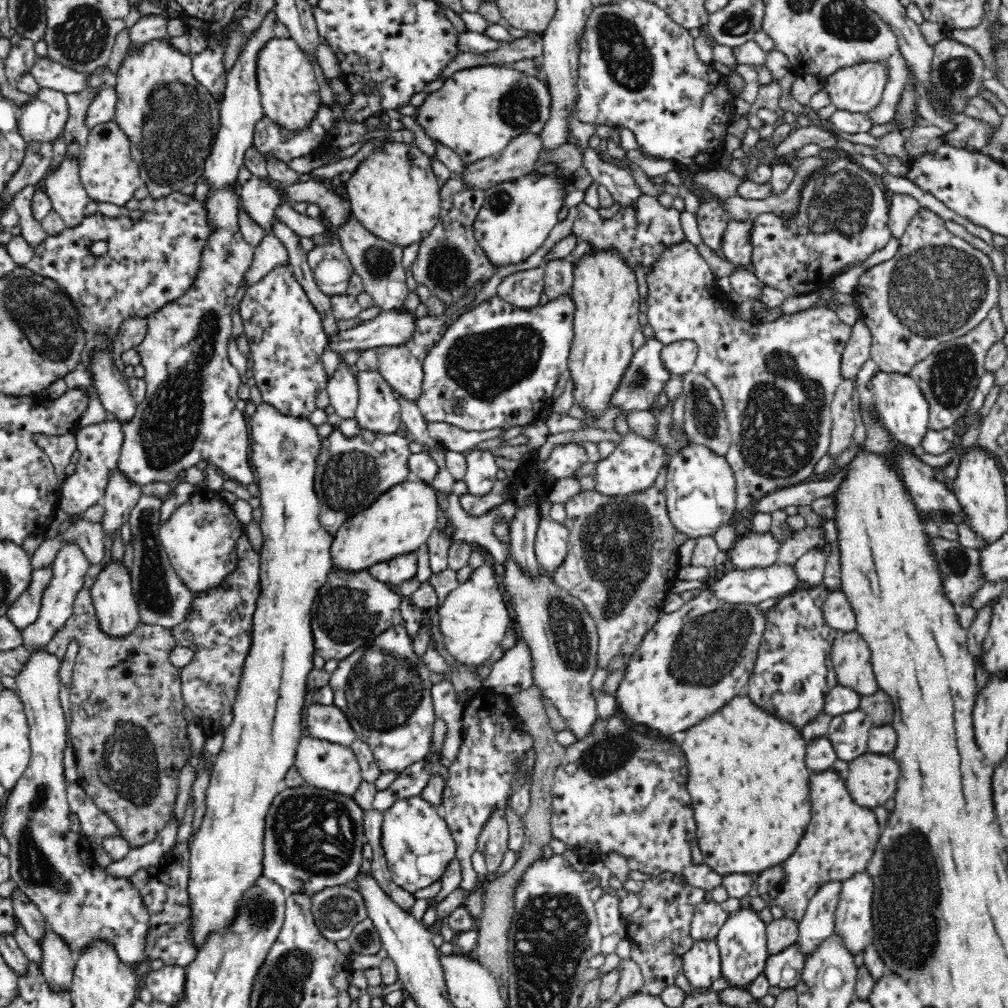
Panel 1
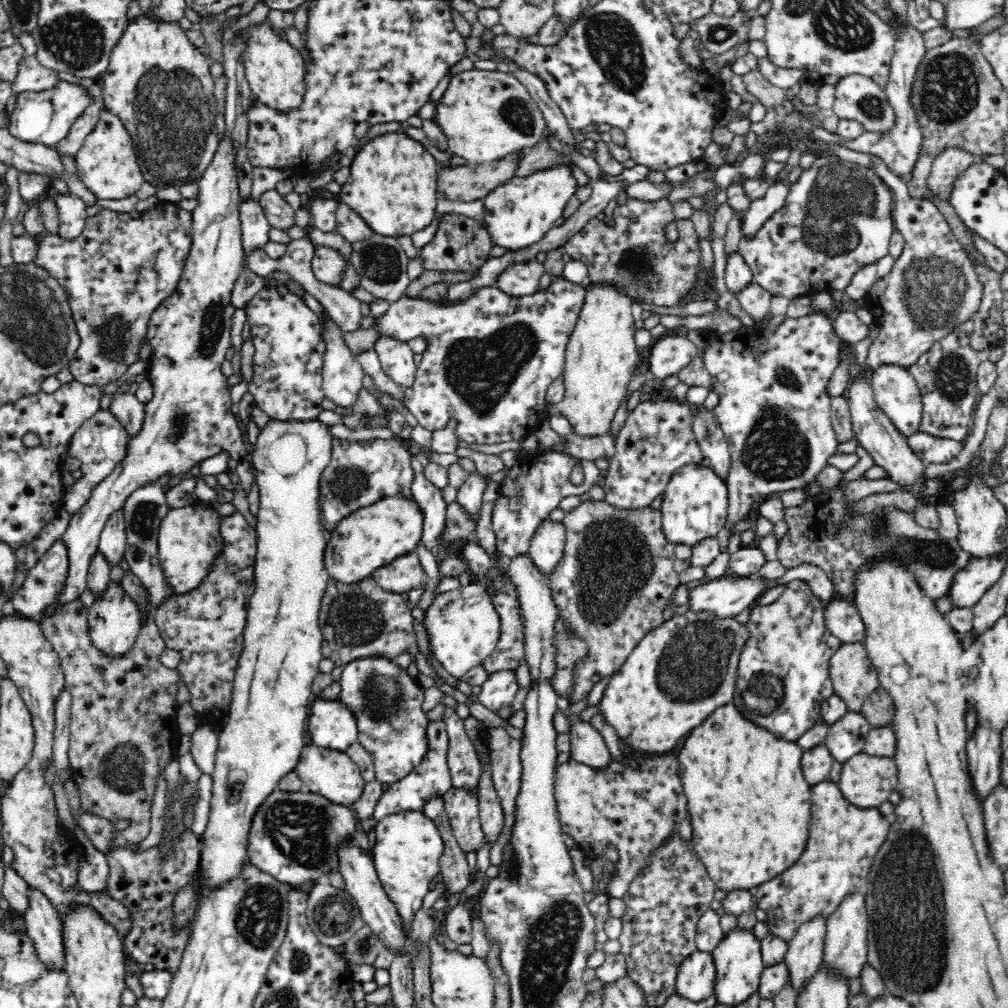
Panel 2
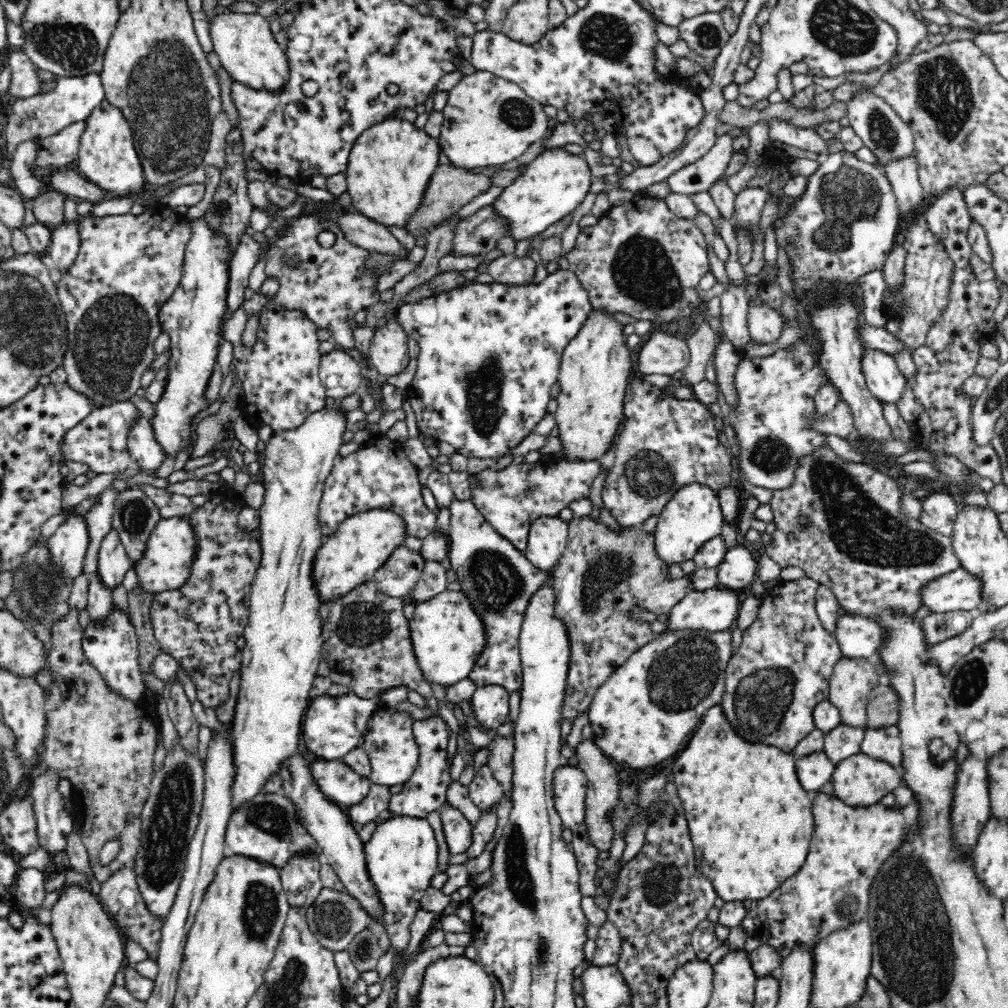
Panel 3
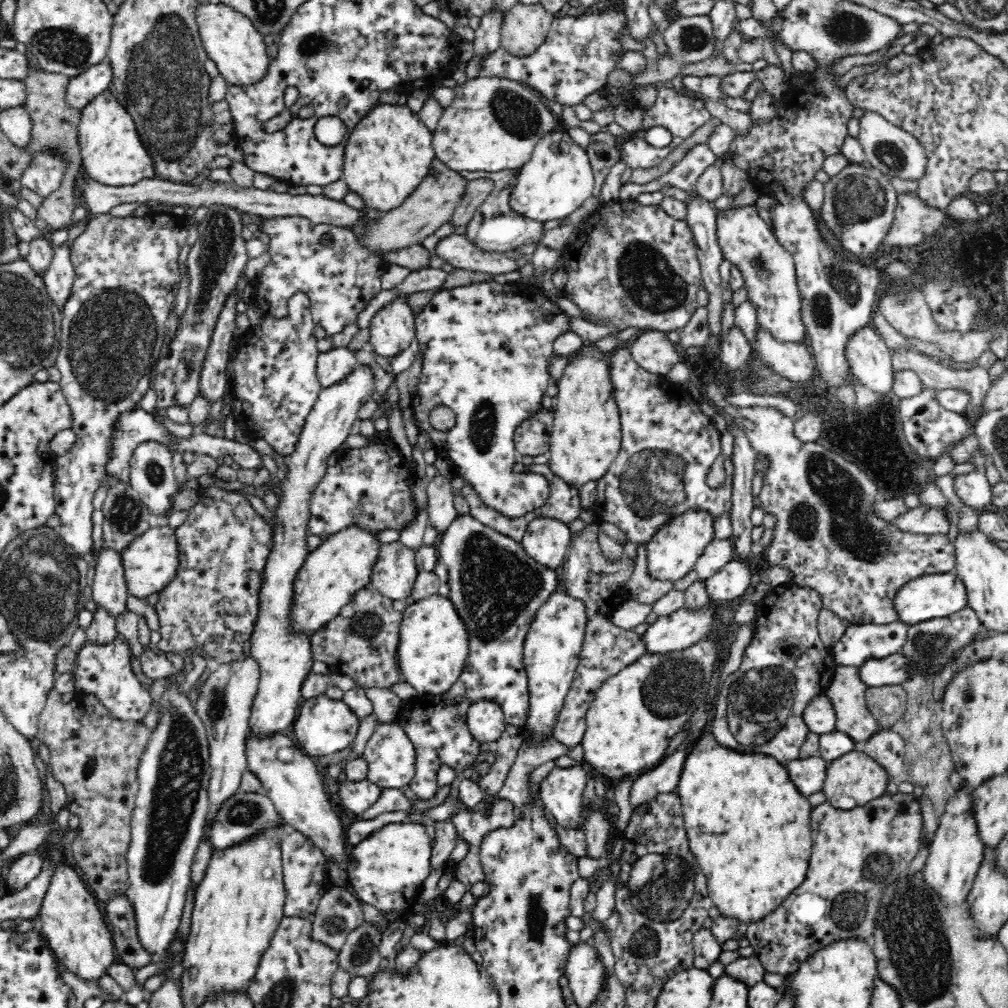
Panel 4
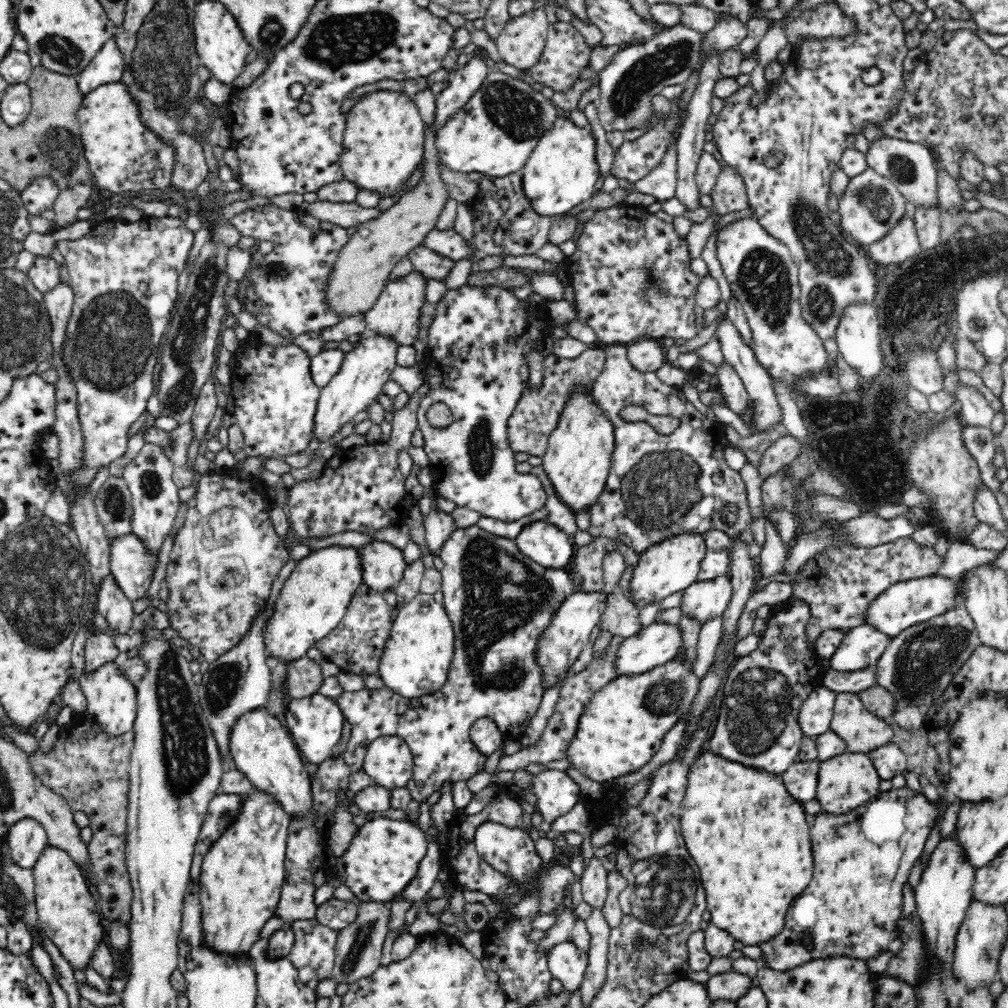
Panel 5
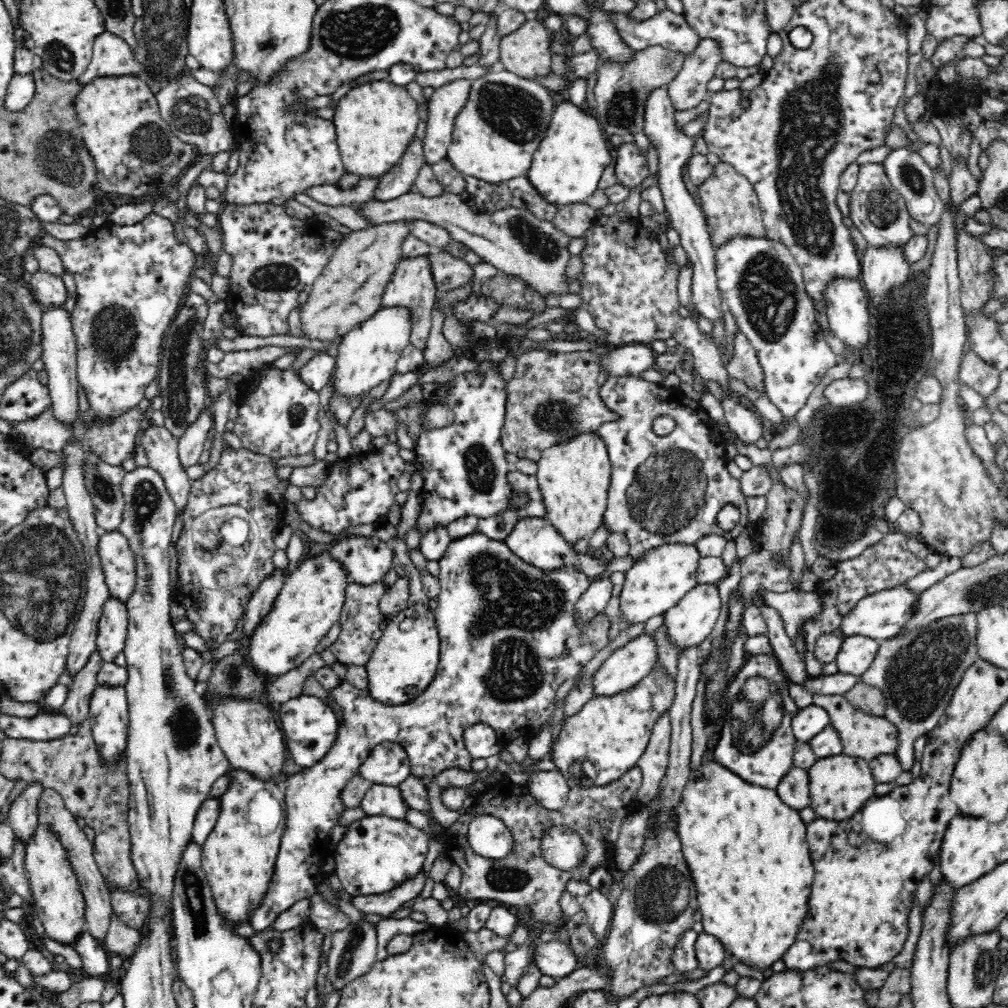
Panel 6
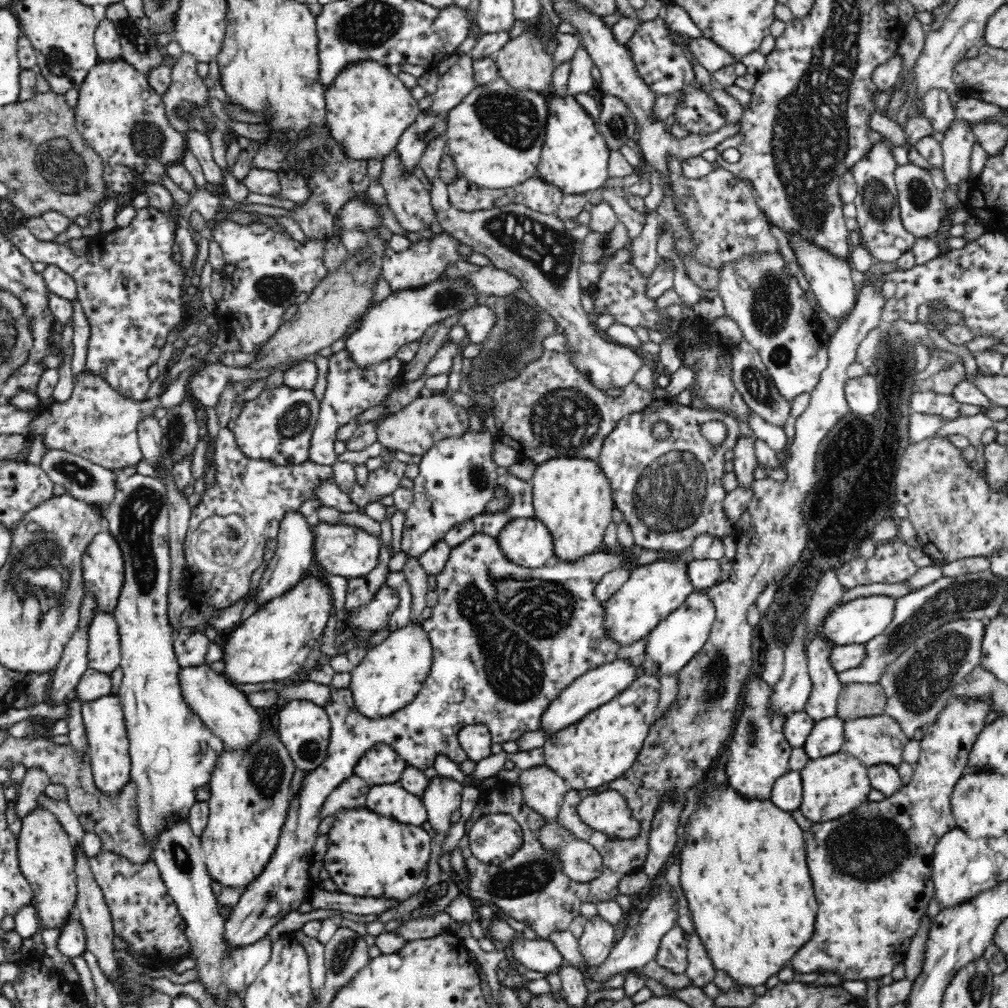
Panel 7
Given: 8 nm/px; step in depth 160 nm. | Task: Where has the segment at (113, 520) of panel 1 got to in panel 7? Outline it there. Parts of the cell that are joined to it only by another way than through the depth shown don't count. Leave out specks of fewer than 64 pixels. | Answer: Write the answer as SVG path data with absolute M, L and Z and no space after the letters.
M99 611L88 636L88 668L112 673L121 661L120 629L114 612Z

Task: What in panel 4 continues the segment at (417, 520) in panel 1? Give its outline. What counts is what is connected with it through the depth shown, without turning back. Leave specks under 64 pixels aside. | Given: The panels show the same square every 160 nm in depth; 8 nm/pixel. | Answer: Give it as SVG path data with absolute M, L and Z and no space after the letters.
M348 525L339 530L308 555L296 576L295 608L292 616L300 631L312 634L321 624L334 618L359 590L371 582L372 570L379 560L383 544L378 531L363 525Z

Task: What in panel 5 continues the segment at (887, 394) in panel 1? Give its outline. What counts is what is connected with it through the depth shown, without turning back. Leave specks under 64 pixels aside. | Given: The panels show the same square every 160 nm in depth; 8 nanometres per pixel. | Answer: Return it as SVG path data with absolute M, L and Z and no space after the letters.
M853 305L847 310L837 331L836 343L845 364L864 382L872 382L884 368L884 354L880 342L880 322L875 308L870 305Z

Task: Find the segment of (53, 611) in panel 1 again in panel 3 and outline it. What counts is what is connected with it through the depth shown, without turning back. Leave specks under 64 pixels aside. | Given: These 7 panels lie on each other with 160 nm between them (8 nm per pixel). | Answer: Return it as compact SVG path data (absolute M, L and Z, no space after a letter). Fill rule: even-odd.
M207 212L200 218L189 220L191 226L190 238L185 250L185 258L182 270L182 276L178 288L174 290L170 300L158 311L158 321L162 332L168 334L170 338L170 359L165 364L164 392L161 393L160 400L154 404L154 416L152 416L153 438L156 439L160 450L165 458L176 458L180 452L192 454L196 448L194 436L194 422L200 412L206 412L213 404L207 396L208 384L216 367L218 358L218 348L223 341L223 327L225 316L228 315L228 296L231 272L232 250L228 233L216 231L212 228L210 220L207 218ZM109 486L96 495L94 504L83 515L85 529L88 533L88 548L84 555L82 574L87 576L96 573L98 568L98 554L104 536L112 529L112 516L116 510L116 500L120 490Z

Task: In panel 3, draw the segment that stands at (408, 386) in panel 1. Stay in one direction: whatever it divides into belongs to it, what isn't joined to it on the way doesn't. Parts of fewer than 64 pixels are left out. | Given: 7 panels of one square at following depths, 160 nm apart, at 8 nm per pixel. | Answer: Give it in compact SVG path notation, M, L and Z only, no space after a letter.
M396 316L387 324L375 328L375 336L366 352L368 360L379 374L398 376L408 368L408 336L396 323Z

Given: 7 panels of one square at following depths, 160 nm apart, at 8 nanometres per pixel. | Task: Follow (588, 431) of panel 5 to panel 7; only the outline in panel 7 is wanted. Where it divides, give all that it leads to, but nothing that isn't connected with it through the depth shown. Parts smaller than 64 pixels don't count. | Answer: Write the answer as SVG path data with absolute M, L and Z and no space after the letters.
M579 456L548 458L537 465L531 483L535 518L540 519L553 534L557 559L574 561L586 553L596 551L603 544L604 532L612 521L614 507L611 484L599 459Z

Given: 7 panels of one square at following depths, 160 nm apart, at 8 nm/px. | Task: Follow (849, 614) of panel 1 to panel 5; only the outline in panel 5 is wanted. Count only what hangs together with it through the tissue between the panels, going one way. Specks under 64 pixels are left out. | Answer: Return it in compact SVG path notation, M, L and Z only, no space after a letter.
M870 623L849 628L841 645L829 658L830 668L840 672L876 666L892 637Z

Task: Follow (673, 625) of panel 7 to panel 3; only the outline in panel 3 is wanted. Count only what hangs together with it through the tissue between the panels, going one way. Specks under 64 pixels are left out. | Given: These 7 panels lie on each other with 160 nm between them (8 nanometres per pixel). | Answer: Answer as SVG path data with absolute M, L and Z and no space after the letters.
M742 542L726 551L718 566L718 585L731 589L742 589L752 584L758 572L758 561Z

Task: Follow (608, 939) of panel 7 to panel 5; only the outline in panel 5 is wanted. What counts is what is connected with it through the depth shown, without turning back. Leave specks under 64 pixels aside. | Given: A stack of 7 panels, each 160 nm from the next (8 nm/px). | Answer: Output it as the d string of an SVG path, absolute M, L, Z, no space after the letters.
M592 856L588 862L588 868L584 870L578 883L582 885L581 893L584 902L590 904L592 908L602 907L607 897L607 875L604 870L607 863L605 859Z

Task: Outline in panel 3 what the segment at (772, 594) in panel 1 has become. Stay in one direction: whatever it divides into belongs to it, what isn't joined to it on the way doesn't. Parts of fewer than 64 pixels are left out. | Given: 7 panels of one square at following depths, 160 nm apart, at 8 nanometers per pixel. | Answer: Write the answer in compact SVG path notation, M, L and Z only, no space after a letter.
M724 586L689 590L672 607L667 628L706 630L710 633L733 628L742 603L736 589Z

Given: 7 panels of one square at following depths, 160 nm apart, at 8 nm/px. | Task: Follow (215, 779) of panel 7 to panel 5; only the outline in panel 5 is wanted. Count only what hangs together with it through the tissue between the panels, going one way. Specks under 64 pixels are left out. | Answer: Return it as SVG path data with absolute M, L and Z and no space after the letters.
M263 792L246 794L242 815L208 850L201 866L201 946L214 955L245 960L276 909L286 877L285 856L293 820Z

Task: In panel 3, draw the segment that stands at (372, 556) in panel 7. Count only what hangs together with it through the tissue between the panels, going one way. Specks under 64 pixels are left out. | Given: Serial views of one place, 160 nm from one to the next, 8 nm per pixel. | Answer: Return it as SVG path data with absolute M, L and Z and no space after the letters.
M408 547L396 548L388 562L375 572L376 587L388 596L409 598L422 576L425 560Z

